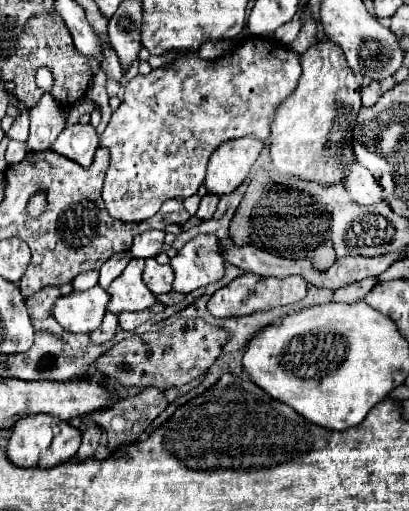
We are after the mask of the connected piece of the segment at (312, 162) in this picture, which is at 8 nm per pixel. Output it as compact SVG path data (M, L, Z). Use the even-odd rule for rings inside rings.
M319 40L301 54L301 66L303 74L293 96L277 106L271 122L273 166L281 174L293 174L305 180L323 184L341 182L345 162L353 162L351 132L361 108L361 86L335 42Z

